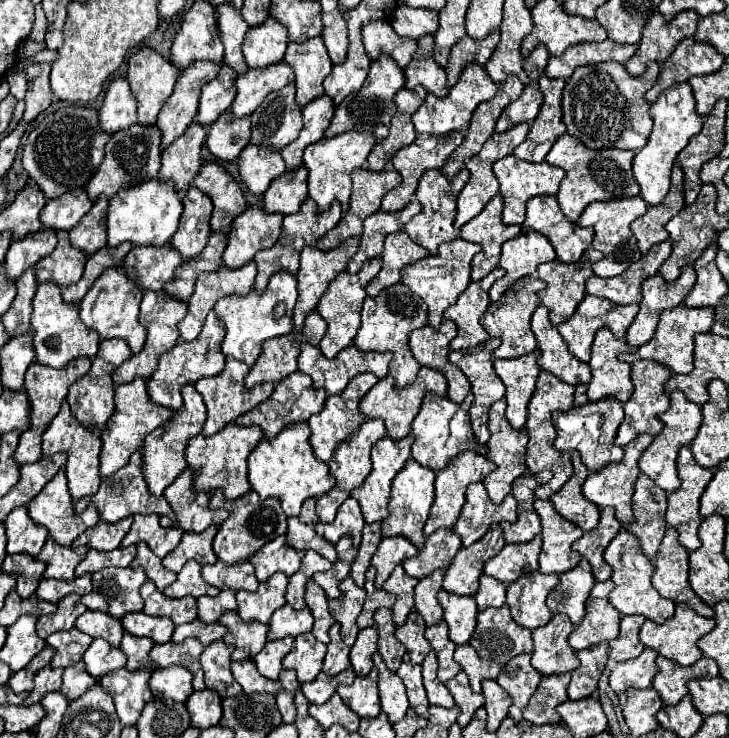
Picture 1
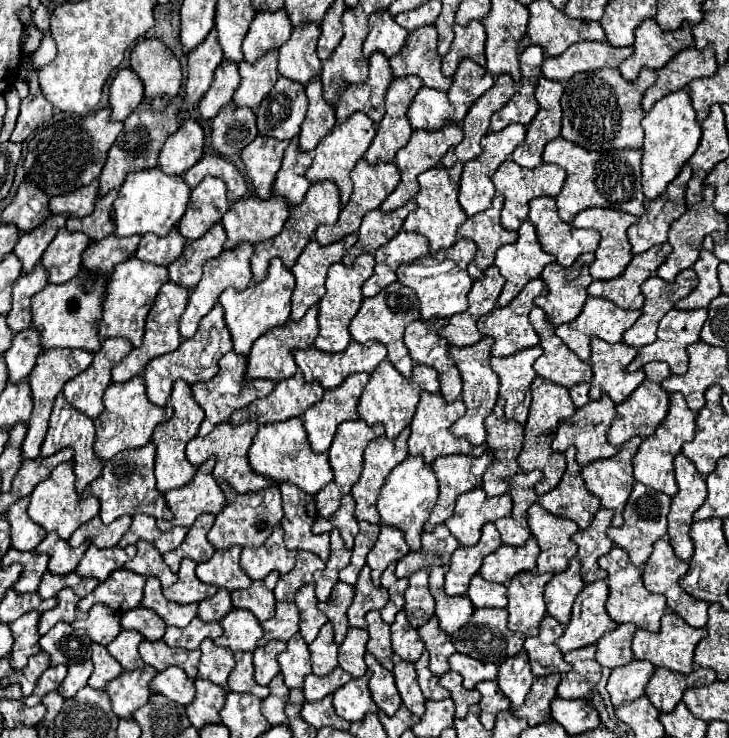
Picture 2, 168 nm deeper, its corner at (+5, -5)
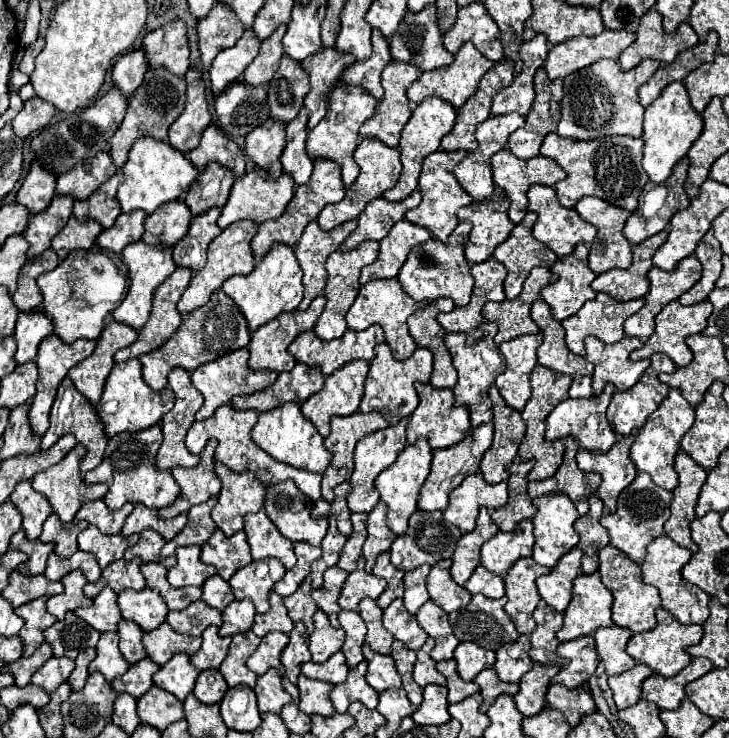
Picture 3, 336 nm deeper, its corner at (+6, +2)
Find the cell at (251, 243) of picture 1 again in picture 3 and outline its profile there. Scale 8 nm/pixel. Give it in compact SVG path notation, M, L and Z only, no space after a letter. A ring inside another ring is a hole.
M254 169L254 171L250 171L250 173L236 179L228 201L222 207L218 227L224 229L230 223L240 221L240 219L252 219L256 223L264 223L268 219L278 219L284 213L284 209L286 209L288 201L292 199L292 195L294 195L294 181L288 173L282 173L278 179L272 179L264 169Z

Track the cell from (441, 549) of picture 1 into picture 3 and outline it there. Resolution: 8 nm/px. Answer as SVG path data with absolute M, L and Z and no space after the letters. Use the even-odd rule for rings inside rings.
M416 509L408 521L408 531L404 535L398 535L390 547L390 563L402 571L412 571L420 565L432 567L438 561L452 557L460 537L462 537L460 529L442 519L442 511L420 511L420 509Z

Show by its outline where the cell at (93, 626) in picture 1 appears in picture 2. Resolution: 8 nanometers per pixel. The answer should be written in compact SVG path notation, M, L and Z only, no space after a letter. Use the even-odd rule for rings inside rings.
M97 604L85 620L75 620L73 626L83 628L93 642L103 644L103 646L111 644L121 632L119 612L113 612L111 608L105 608L101 604Z

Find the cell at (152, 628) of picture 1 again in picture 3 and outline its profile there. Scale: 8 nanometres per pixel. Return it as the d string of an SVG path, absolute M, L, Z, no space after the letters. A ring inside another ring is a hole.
M146 587L142 591L124 591L118 595L118 605L126 621L134 621L142 631L152 631L166 621L168 607L158 589Z

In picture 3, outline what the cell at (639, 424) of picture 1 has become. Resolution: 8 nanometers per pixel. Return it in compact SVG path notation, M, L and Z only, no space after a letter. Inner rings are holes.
M654 353L654 355L650 357L650 361L652 361L652 363L650 363L650 367L644 371L644 375L640 377L640 381L638 381L632 389L626 389L626 391L622 391L622 393L614 393L614 397L612 397L610 405L608 405L606 417L608 417L608 421L610 421L610 425L612 425L612 429L614 429L616 435L628 435L632 429L640 429L640 427L646 423L648 415L654 413L654 411L660 407L660 403L662 403L662 401L668 397L668 393L670 393L670 387L664 385L664 383L660 383L658 375L660 375L660 373L674 373L674 371L676 371L674 361L668 359L664 353Z

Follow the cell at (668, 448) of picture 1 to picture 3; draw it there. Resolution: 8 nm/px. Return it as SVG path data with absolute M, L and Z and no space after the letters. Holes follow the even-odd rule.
M672 389L666 401L646 419L644 427L640 429L634 445L632 445L632 461L638 471L644 471L652 477L652 481L658 487L664 487L668 491L674 491L678 487L678 473L674 471L674 455L680 449L680 439L694 423L694 407L688 405L688 401L682 397L678 389Z

